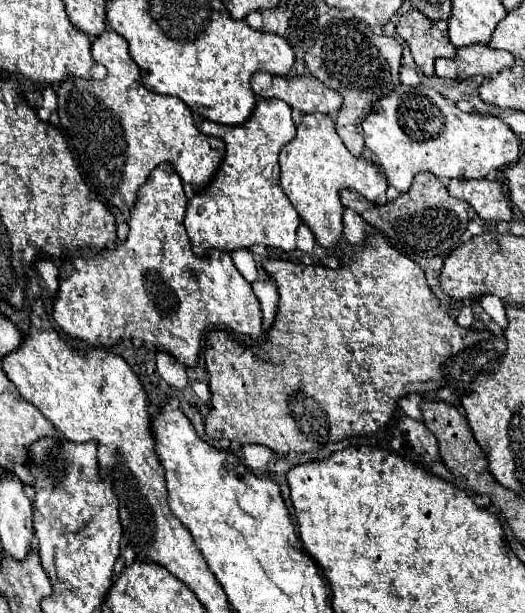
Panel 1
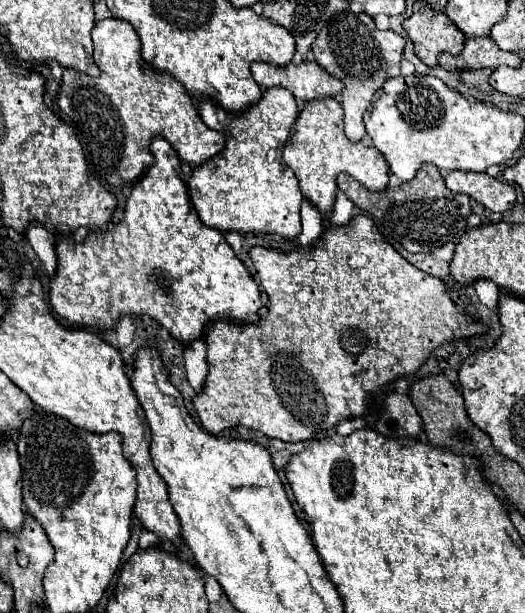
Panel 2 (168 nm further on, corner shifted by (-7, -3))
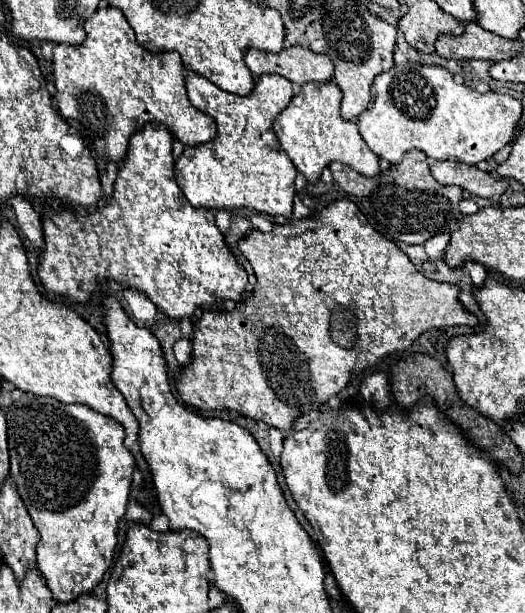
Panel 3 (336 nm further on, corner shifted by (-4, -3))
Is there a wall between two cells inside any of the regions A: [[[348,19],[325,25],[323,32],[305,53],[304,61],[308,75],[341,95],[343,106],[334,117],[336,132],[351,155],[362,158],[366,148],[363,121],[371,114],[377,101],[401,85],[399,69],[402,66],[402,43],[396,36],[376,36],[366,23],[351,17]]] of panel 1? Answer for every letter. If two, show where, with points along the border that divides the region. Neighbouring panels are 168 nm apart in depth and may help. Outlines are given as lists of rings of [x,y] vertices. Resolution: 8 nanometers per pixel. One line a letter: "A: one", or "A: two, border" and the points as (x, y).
A: one

